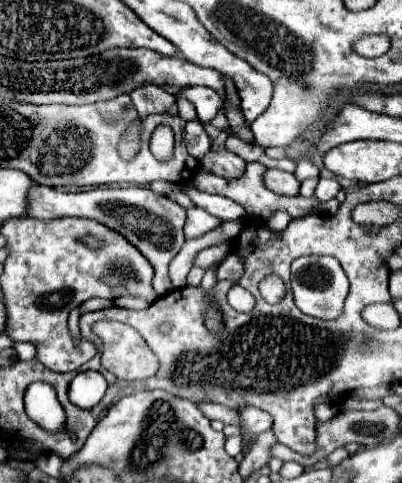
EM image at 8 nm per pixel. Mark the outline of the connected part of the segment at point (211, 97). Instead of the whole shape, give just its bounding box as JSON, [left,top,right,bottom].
[178,86,224,122]

